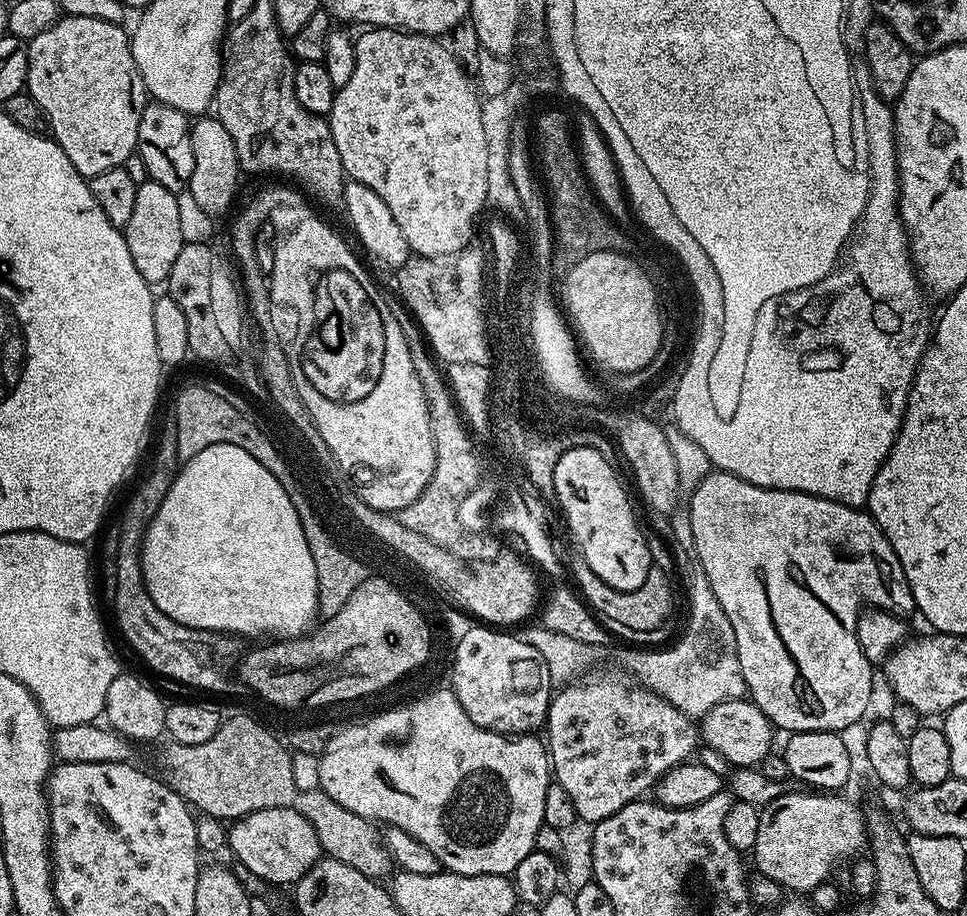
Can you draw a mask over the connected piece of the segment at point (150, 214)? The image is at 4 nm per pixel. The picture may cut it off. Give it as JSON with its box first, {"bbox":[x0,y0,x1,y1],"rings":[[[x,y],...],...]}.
{"bbox":[122,178,185,286],"rings":[[[151,178],[139,185],[130,222],[122,231],[126,246],[130,246],[130,258],[134,258],[134,266],[138,266],[138,274],[142,274],[142,278],[150,286],[163,285],[170,270],[174,270],[174,261],[185,246],[178,218],[176,193],[166,190],[166,186]]]}

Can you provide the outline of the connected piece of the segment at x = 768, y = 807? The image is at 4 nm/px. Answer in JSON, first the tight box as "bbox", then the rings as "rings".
{"bbox":[756,790,866,894],"rings":[[[800,790],[804,792],[788,792],[775,796],[769,804],[763,805],[762,811],[764,812],[760,816],[760,821],[756,824],[756,864],[760,867],[760,872],[764,876],[769,876],[772,879],[773,885],[779,886],[781,889],[787,890],[787,888],[793,888],[796,892],[804,892],[804,894],[811,893],[813,888],[818,887],[820,884],[825,883],[829,879],[828,876],[836,867],[839,866],[843,860],[851,861],[856,851],[864,844],[864,820],[866,824],[866,816],[860,813],[861,805],[853,802],[852,800],[845,798],[840,794],[817,794],[812,790]]]}

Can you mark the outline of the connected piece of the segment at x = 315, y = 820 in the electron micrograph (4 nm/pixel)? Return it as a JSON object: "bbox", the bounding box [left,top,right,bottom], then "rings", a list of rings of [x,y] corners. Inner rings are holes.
{"bbox":[290,788,390,878],"rings":[[[300,788],[294,794],[296,796],[290,802],[290,808],[302,814],[302,818],[306,818],[310,826],[314,826],[314,834],[318,834],[320,850],[325,857],[346,862],[346,866],[354,866],[354,870],[373,878],[380,878],[380,875],[390,868],[388,852],[384,849],[381,833],[373,821],[346,810],[346,806],[338,806],[338,802],[334,802],[334,798],[330,798],[330,794],[320,788]]]}

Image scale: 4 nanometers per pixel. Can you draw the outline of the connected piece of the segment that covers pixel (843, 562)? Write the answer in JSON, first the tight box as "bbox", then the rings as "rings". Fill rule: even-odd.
{"bbox":[686,470,914,734],"rings":[[[719,470],[709,471],[709,476],[704,476],[696,484],[696,489],[692,492],[692,501],[688,504],[686,515],[690,526],[692,527],[690,539],[692,539],[691,547],[698,554],[698,558],[702,562],[702,570],[706,570],[706,578],[710,582],[710,590],[714,590],[714,598],[718,598],[718,602],[722,606],[722,610],[726,610],[726,618],[730,618],[730,626],[734,626],[734,634],[736,635],[736,645],[738,646],[738,662],[742,670],[742,678],[744,679],[744,687],[747,695],[750,697],[752,703],[758,705],[764,713],[767,714],[769,720],[777,729],[785,728],[785,733],[791,734],[794,732],[838,732],[843,733],[844,728],[848,728],[851,724],[856,724],[864,716],[864,711],[868,708],[868,703],[872,700],[872,672],[874,666],[864,656],[864,651],[860,649],[860,643],[856,637],[856,621],[860,619],[862,605],[860,603],[865,600],[865,605],[871,606],[876,610],[883,610],[893,614],[905,614],[904,612],[912,612],[914,605],[912,602],[912,591],[904,577],[902,566],[898,562],[898,554],[894,554],[894,550],[890,546],[890,542],[884,536],[884,531],[876,525],[876,519],[867,511],[860,508],[851,508],[849,504],[839,504],[836,500],[828,500],[824,496],[811,496],[809,492],[791,492],[785,488],[763,488],[757,484],[742,479],[740,476],[734,475],[732,472],[721,472]]]}

